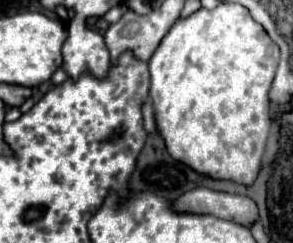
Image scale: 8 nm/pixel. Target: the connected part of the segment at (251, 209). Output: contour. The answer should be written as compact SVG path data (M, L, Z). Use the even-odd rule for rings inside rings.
M206 187L192 189L174 201L174 209L182 213L210 213L220 219L252 227L258 219L258 207L250 197L210 191Z

